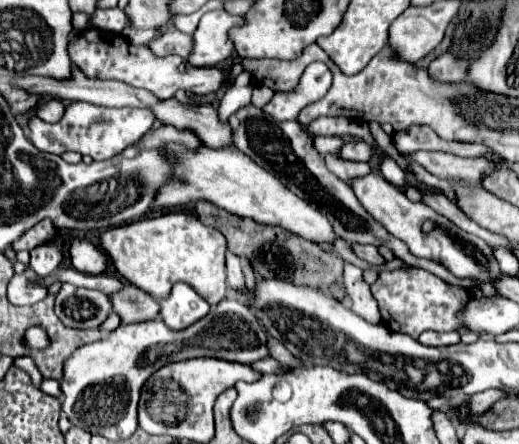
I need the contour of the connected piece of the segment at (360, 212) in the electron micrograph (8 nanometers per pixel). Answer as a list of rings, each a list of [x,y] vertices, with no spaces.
[[[250,104],[250,106],[244,106],[238,112],[234,112],[230,116],[228,124],[232,128],[234,146],[240,152],[244,152],[246,156],[250,156],[258,166],[262,166],[272,176],[276,176],[288,190],[292,190],[300,198],[306,198],[306,202],[310,202],[316,210],[326,214],[326,218],[330,218],[330,222],[334,222],[334,230],[338,230],[338,234],[342,234],[342,238],[346,242],[390,246],[390,250],[394,250],[394,254],[398,258],[402,258],[404,262],[408,262],[416,268],[424,268],[454,286],[462,286],[462,288],[474,286],[474,282],[470,282],[468,278],[454,278],[454,274],[450,274],[442,264],[438,264],[434,260],[414,258],[414,254],[410,254],[410,250],[406,250],[404,242],[398,242],[398,238],[394,238],[386,228],[382,228],[382,224],[378,224],[362,208],[362,204],[358,202],[358,198],[350,190],[350,186],[346,186],[340,178],[334,178],[334,174],[330,174],[326,170],[322,154],[316,152],[312,138],[298,122],[274,122],[274,118],[266,118],[266,114],[262,114],[260,108]]]

